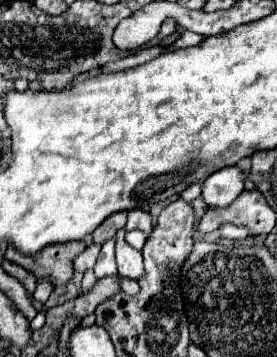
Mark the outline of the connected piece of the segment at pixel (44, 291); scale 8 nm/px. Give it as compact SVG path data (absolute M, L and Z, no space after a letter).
M37 281L37 289L33 291L33 297L35 297L37 301L45 303L45 301L49 299L51 291L53 291L53 285L51 285L51 281Z

